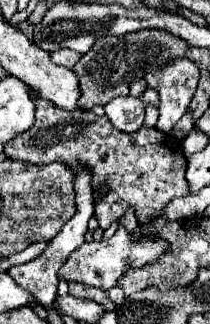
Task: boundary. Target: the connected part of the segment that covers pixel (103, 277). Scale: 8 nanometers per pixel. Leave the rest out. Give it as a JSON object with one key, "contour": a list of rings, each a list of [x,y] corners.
{"contour":[[[119,225],[119,229],[115,231],[115,235],[111,239],[101,239],[101,241],[91,241],[91,243],[85,241],[79,249],[75,249],[69,255],[67,263],[61,267],[59,277],[67,279],[67,281],[81,281],[85,285],[109,291],[111,287],[117,285],[119,277],[123,277],[129,269],[141,269],[141,267],[157,261],[157,257],[165,255],[167,251],[169,251],[169,243],[163,237],[141,235],[139,239],[135,239],[133,233],[129,233],[123,225]]]}

